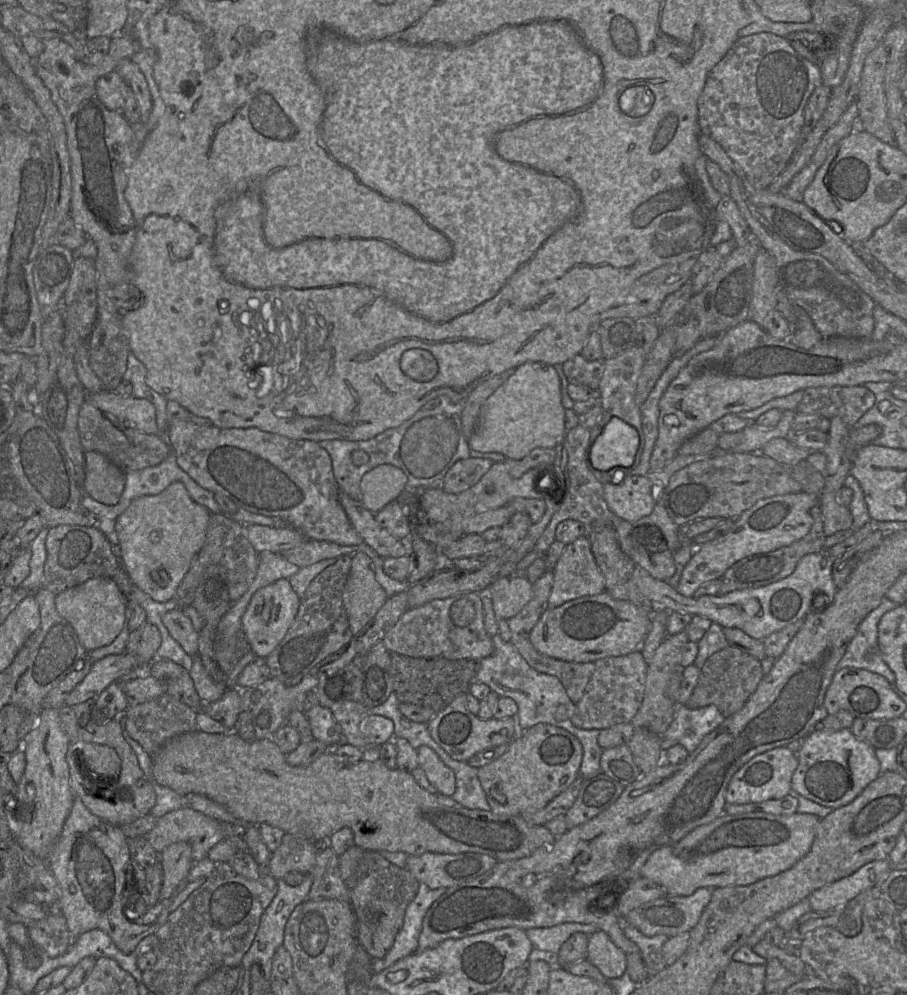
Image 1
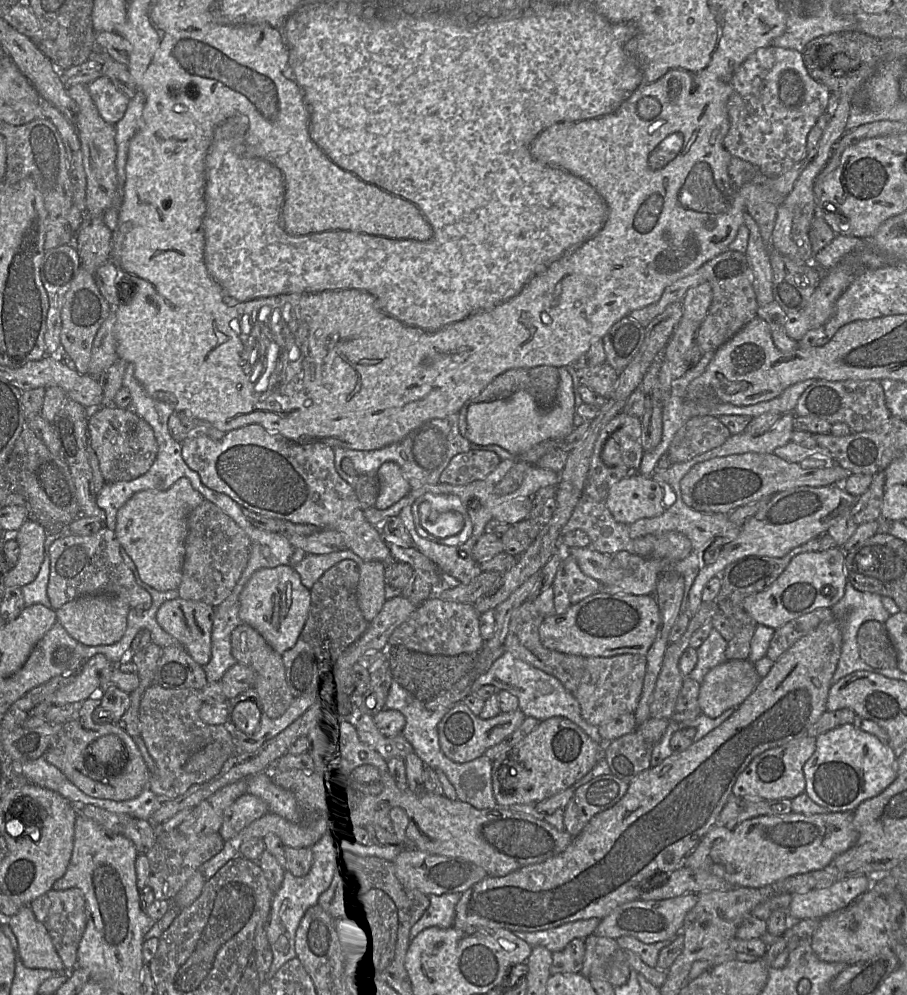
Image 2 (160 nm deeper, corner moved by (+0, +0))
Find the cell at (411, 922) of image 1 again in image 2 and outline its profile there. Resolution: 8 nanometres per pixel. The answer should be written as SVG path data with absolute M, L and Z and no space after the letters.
M462 893L429 895L430 905L410 931L411 940L429 927L449 928L453 926L455 908Z

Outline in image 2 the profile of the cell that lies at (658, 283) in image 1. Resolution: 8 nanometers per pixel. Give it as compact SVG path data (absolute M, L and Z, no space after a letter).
M727 250L707 261L694 273L685 276L665 288L660 299L644 308L630 313L633 319L642 326L647 325L665 308L674 302L682 302L686 292L691 287L701 283L708 283L712 288L712 302L705 319L696 333L696 342L702 354L708 351L716 351L729 341L747 323L757 317L759 305L752 286L752 275L747 256L744 252Z

